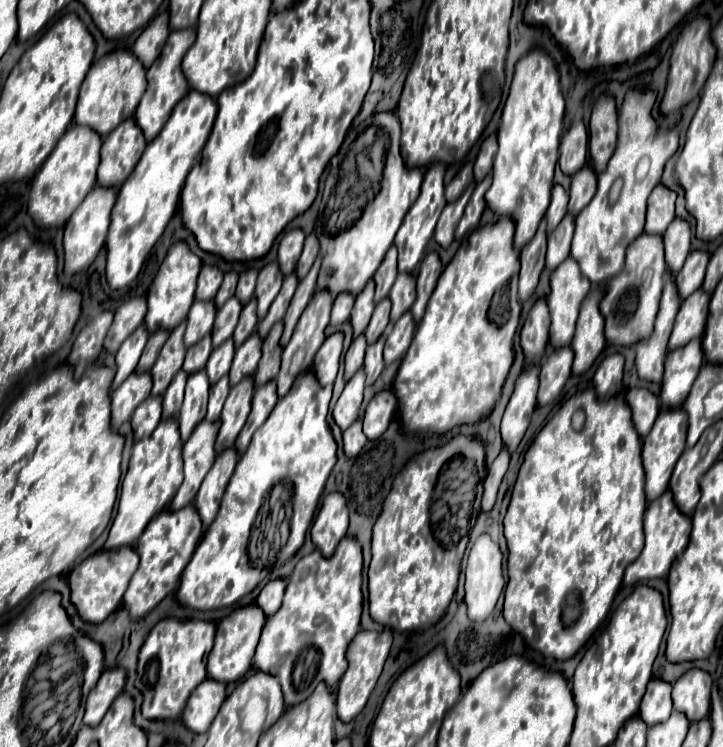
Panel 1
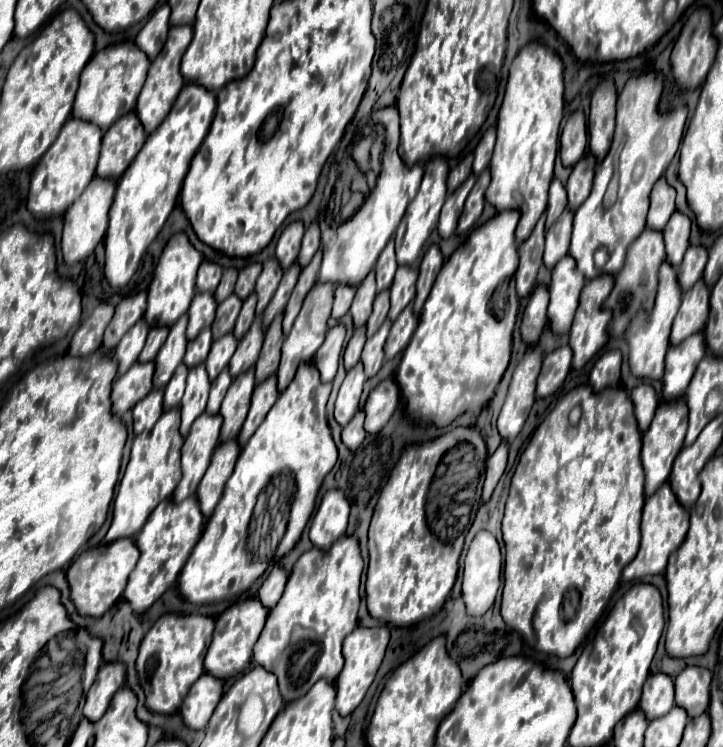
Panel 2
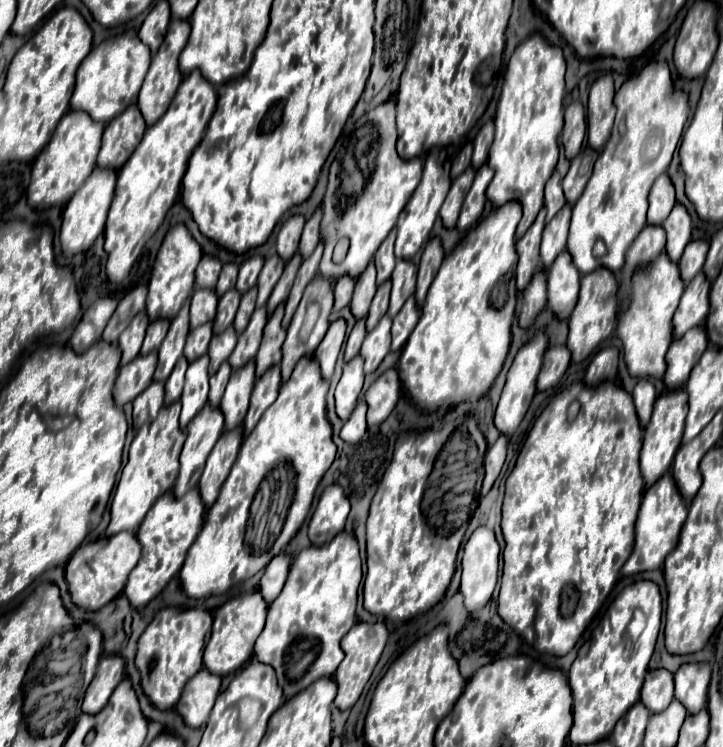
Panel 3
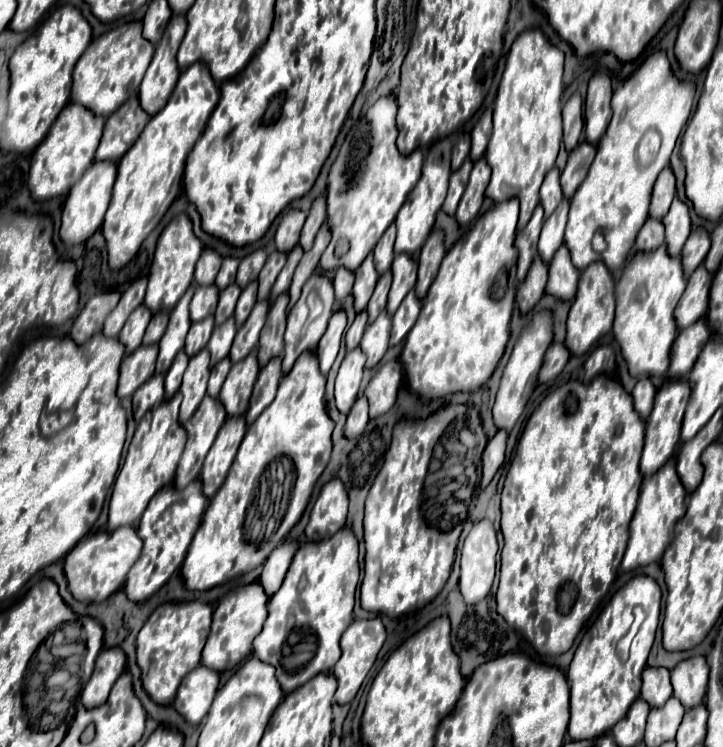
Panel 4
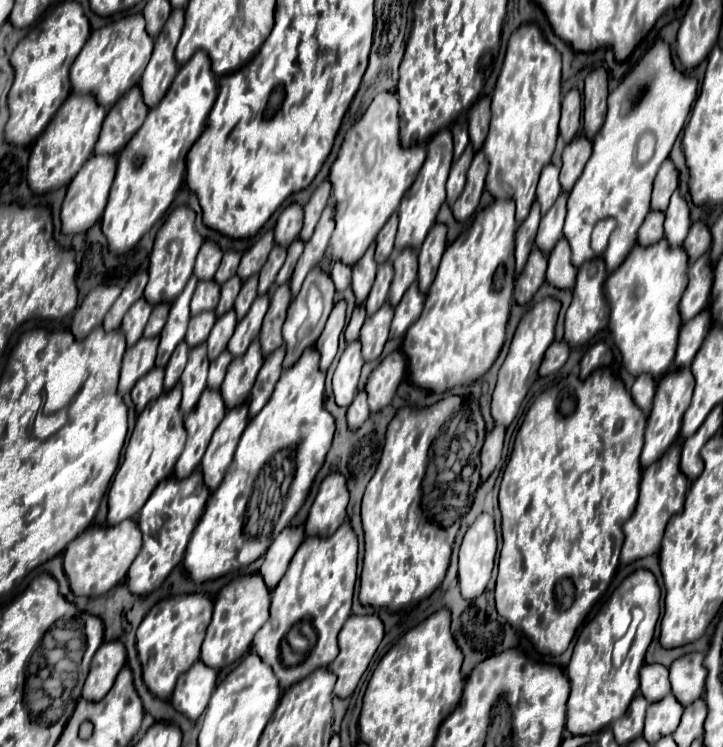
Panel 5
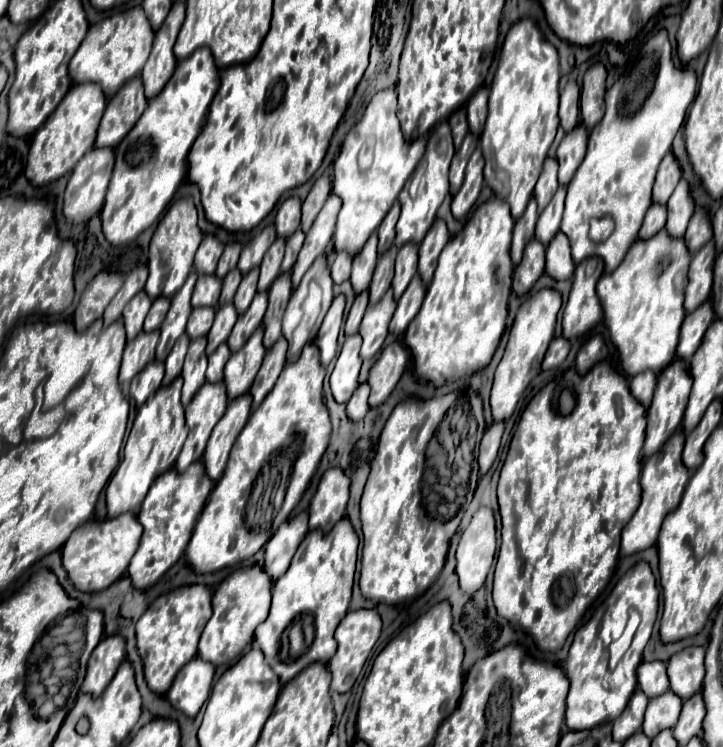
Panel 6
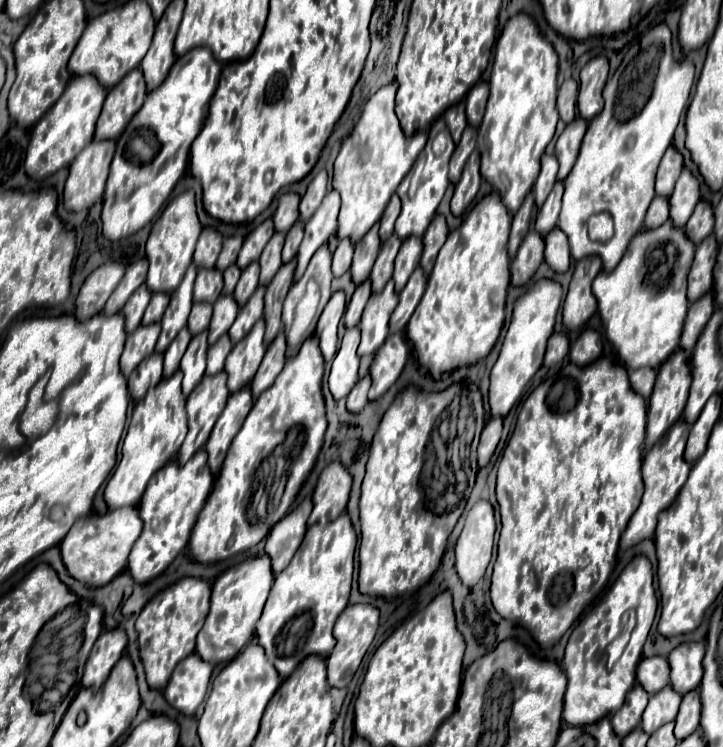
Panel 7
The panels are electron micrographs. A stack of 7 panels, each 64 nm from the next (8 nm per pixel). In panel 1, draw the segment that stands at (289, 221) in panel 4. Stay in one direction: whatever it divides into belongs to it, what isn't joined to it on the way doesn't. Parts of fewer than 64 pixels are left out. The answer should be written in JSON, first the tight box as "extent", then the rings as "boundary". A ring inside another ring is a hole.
{"extent":[278,230,304,276],"boundary":[[[290,230],[284,234],[284,238],[280,240],[278,246],[278,264],[280,264],[280,272],[284,276],[292,274],[296,268],[296,262],[302,254],[302,246],[304,246],[304,232],[302,230]]]}

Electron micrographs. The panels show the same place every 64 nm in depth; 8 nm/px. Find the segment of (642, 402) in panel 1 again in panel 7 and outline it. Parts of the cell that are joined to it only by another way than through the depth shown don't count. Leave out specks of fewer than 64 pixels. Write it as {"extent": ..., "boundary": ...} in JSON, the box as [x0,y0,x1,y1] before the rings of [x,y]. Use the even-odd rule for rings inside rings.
{"extent":[630,368,656,400],"boundary":[[[640,368],[640,372],[630,372],[630,384],[634,392],[640,394],[644,400],[650,398],[654,380],[656,380],[656,372],[652,372],[652,368]]]}

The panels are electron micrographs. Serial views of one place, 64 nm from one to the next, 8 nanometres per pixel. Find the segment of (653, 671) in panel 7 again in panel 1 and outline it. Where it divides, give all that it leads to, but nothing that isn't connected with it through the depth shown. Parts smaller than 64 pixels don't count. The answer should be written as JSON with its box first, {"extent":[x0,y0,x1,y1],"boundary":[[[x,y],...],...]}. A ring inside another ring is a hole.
{"extent":[638,680,672,726],"boundary":[[[650,680],[648,688],[646,688],[646,694],[642,698],[642,704],[640,704],[640,712],[638,712],[638,716],[648,726],[666,722],[670,718],[670,714],[672,714],[670,692],[672,692],[672,686],[668,682]]]}

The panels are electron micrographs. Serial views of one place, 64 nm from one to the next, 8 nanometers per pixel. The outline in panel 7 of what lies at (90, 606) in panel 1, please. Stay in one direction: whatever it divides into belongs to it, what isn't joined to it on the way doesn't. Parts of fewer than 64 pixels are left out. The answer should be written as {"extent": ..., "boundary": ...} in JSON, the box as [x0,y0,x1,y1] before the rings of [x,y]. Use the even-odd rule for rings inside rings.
{"extent":[60,508,142,588],"boundary":[[[118,508],[116,512],[108,512],[104,516],[90,514],[86,518],[80,518],[60,544],[64,566],[68,568],[72,578],[76,578],[88,588],[106,586],[114,576],[126,570],[128,554],[140,532],[142,520],[136,508]]]}

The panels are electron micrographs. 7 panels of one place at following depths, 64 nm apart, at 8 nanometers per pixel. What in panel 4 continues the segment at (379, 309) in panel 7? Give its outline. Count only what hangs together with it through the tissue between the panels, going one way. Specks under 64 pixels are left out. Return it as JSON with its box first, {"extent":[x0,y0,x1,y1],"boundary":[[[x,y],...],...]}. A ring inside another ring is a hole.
{"extent":[362,310,390,368],"boundary":[[[384,310],[374,324],[366,326],[366,332],[364,332],[364,338],[362,338],[362,352],[366,354],[366,368],[374,368],[382,356],[386,354],[388,350],[388,340],[390,340],[390,316],[388,312]]]}

